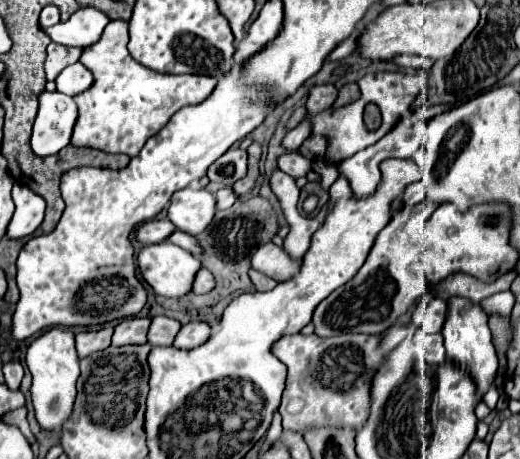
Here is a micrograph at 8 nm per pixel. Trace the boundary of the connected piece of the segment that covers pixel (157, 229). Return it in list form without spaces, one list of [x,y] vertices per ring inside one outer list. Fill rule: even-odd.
[[[149,220],[135,228],[135,240],[141,246],[157,244],[157,242],[163,242],[173,230],[175,230],[175,226],[169,220]]]

